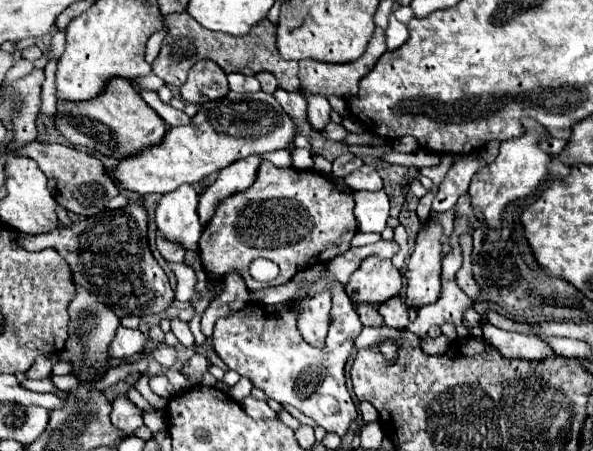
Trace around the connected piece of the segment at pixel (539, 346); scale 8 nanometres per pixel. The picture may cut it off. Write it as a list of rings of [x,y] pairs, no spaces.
[[[486,323],[482,327],[484,331],[484,339],[496,347],[504,357],[508,359],[528,359],[528,361],[540,361],[544,357],[560,357],[556,351],[552,351],[552,347],[532,335],[522,335],[522,333],[510,333],[510,331],[502,331],[490,323]]]

